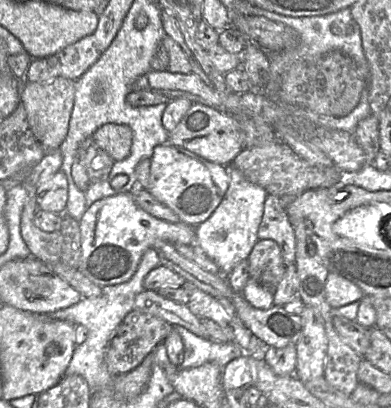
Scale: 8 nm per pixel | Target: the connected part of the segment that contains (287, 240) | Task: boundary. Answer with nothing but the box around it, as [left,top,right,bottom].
[257,194,296,267]

